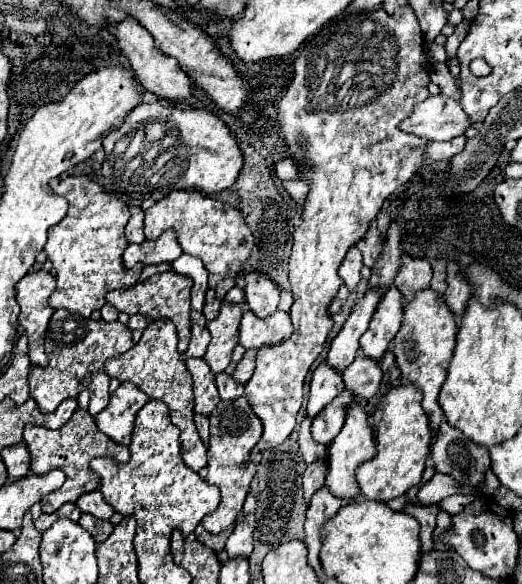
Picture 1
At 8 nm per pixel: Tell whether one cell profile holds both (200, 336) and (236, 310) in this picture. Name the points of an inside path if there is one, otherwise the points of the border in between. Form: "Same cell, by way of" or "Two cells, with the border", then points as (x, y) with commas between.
Two cells, with the border (204, 358), (208, 345), (211, 341), (211, 335), (207, 328), (207, 320)

